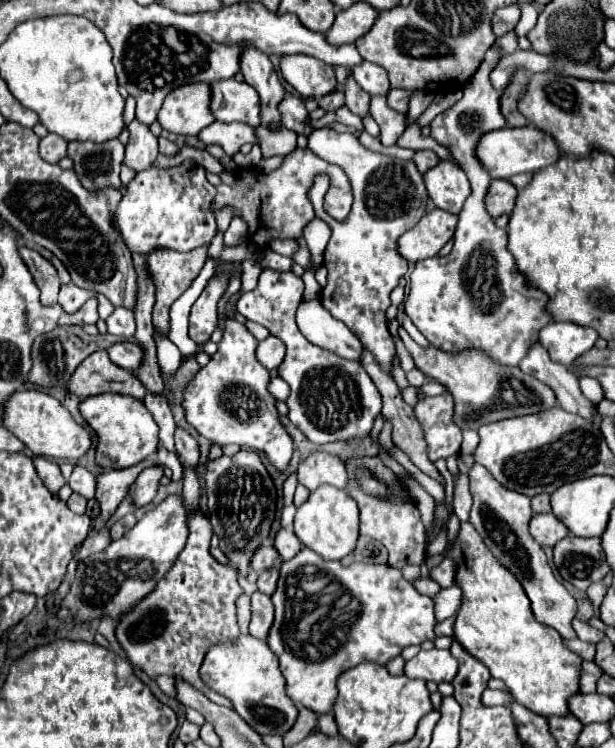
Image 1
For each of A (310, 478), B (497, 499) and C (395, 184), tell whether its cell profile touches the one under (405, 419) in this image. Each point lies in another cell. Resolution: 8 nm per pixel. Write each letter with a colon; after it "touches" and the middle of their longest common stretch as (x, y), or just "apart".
A: apart
B: apart
C: touches (376, 361)

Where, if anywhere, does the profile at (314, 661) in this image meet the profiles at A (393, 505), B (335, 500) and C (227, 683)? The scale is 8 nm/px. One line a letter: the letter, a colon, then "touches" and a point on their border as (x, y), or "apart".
A: touches (393, 567)
B: touches (318, 554)
C: touches (281, 672)

